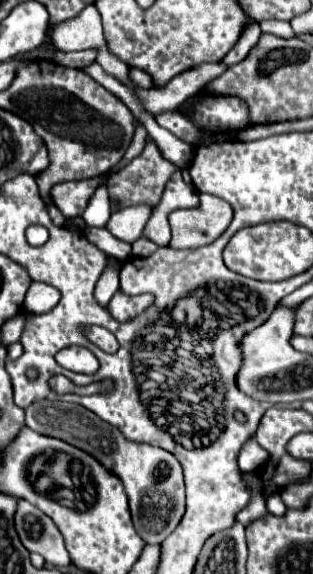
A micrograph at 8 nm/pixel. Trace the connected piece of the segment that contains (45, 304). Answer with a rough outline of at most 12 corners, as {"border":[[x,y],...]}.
{"border":[[32,283],[24,309],[46,313],[60,301],[60,293]]}

